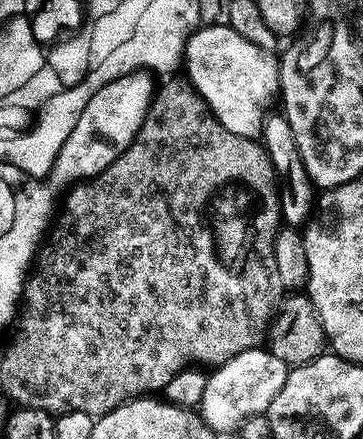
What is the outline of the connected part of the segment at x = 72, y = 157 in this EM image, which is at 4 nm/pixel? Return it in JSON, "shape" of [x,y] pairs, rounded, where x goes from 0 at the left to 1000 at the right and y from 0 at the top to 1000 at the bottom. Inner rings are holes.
{"shape":[[[399,162],[353,166],[347,175],[295,189],[262,207],[262,216],[251,216],[140,387],[152,428],[176,433],[193,417],[273,401],[287,385],[306,380],[306,371],[317,371],[317,362],[328,362],[328,353],[339,353],[339,344],[350,344],[399,278],[399,264],[410,260],[410,235],[427,210],[419,180]]]}

